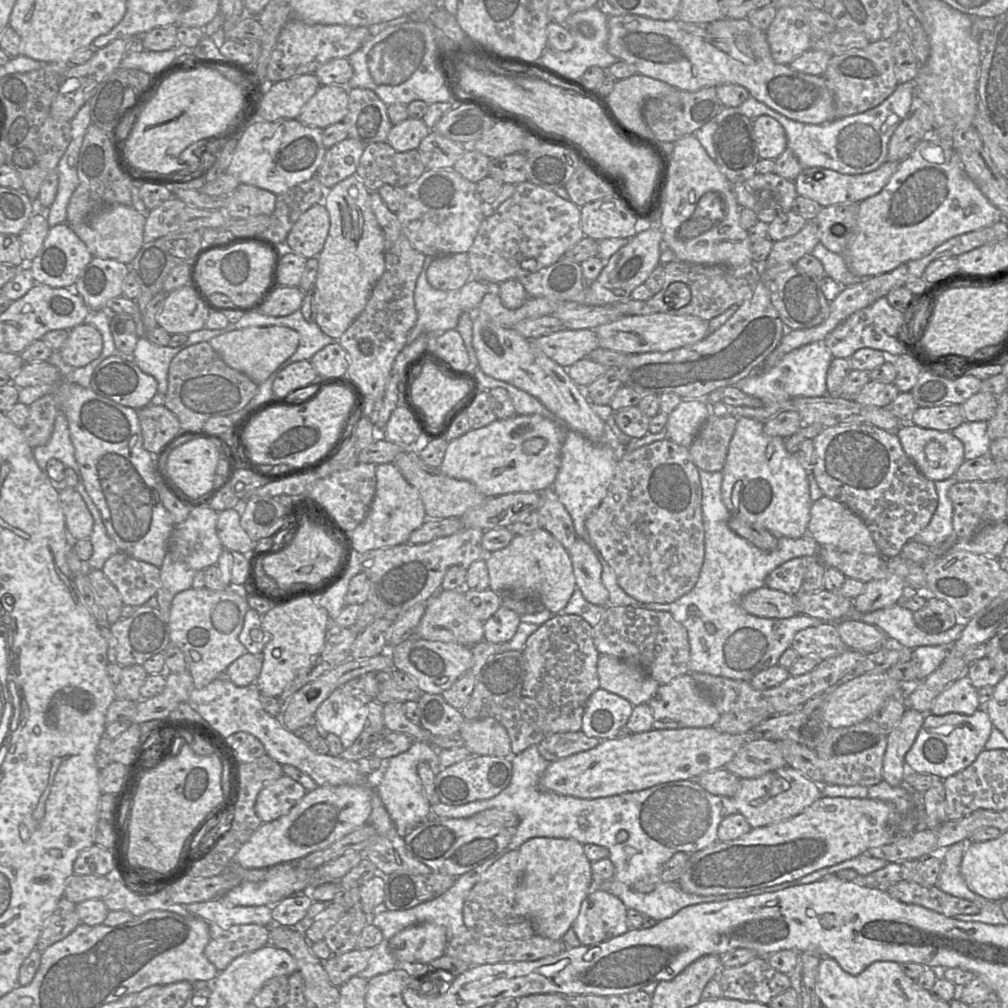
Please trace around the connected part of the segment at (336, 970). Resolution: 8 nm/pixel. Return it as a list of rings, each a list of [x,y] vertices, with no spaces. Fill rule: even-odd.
[[[355,948],[340,955],[332,955],[329,959],[323,961],[323,968],[329,982],[333,986],[340,987],[353,976],[357,976],[366,969],[373,952],[374,948]]]

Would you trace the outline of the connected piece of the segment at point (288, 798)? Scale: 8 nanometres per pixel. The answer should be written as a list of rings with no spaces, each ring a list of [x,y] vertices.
[[[283,774],[261,789],[255,802],[255,812],[263,823],[285,815],[306,794],[305,788]]]

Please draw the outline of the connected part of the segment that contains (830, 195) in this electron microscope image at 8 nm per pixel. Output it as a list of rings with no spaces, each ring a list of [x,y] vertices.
[[[886,161],[878,169],[858,175],[841,174],[822,167],[804,168],[795,180],[796,192],[800,196],[816,201],[822,207],[842,203],[860,203],[881,192],[896,172],[899,163],[900,162]]]

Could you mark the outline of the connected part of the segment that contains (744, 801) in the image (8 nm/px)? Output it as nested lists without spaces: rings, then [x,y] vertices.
[[[785,766],[760,777],[740,779],[733,800],[738,812],[746,818],[749,825],[757,828],[792,818],[821,797],[821,784],[817,784],[794,768]]]

